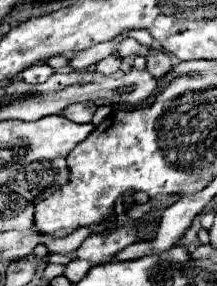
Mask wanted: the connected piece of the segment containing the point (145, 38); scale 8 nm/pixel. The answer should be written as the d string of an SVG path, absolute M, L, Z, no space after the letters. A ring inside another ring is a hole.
M136 29L136 31L128 31L126 33L126 37L132 37L132 39L136 39L140 45L146 45L146 47L152 47L152 43L154 43L154 39L152 39L152 35L146 31L146 29Z

